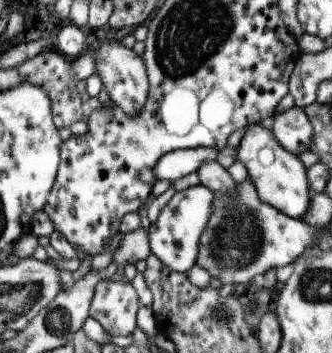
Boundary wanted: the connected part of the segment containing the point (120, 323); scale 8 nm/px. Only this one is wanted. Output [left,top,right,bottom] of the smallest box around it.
[88,278,139,336]

